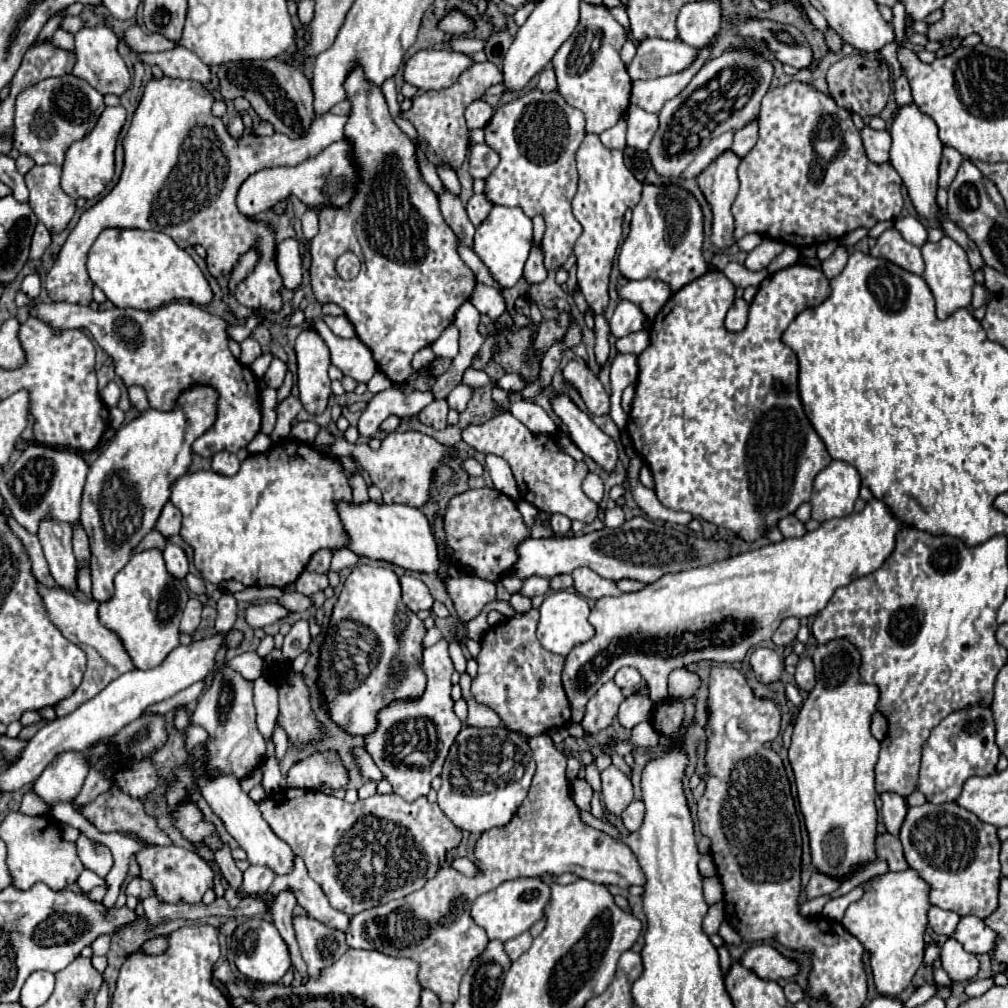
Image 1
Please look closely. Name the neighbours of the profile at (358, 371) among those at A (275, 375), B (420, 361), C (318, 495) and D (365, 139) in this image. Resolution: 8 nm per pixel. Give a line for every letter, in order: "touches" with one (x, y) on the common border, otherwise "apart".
A: apart
B: apart
C: apart
D: touches (369, 350)

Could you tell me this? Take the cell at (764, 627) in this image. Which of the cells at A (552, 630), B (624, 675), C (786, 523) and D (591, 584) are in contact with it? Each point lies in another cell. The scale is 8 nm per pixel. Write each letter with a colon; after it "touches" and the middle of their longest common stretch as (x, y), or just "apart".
A: touches (587, 639)
B: touches (629, 666)
C: touches (795, 536)
D: touches (607, 595)

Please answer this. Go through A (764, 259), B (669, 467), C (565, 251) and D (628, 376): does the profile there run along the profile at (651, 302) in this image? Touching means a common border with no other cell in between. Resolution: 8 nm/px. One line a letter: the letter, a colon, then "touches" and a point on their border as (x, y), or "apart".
A: apart
B: touches (662, 306)
C: apart
D: apart

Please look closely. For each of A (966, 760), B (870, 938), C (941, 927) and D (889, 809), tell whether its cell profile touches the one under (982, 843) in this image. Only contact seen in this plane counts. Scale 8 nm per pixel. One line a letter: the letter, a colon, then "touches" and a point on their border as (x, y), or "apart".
A: touches (939, 803)
B: touches (924, 881)
C: touches (946, 909)
D: touches (903, 821)

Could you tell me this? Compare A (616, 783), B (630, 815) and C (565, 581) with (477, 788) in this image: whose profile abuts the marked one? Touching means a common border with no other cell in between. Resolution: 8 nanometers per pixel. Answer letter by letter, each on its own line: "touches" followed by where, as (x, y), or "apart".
A: apart
B: apart
C: apart

